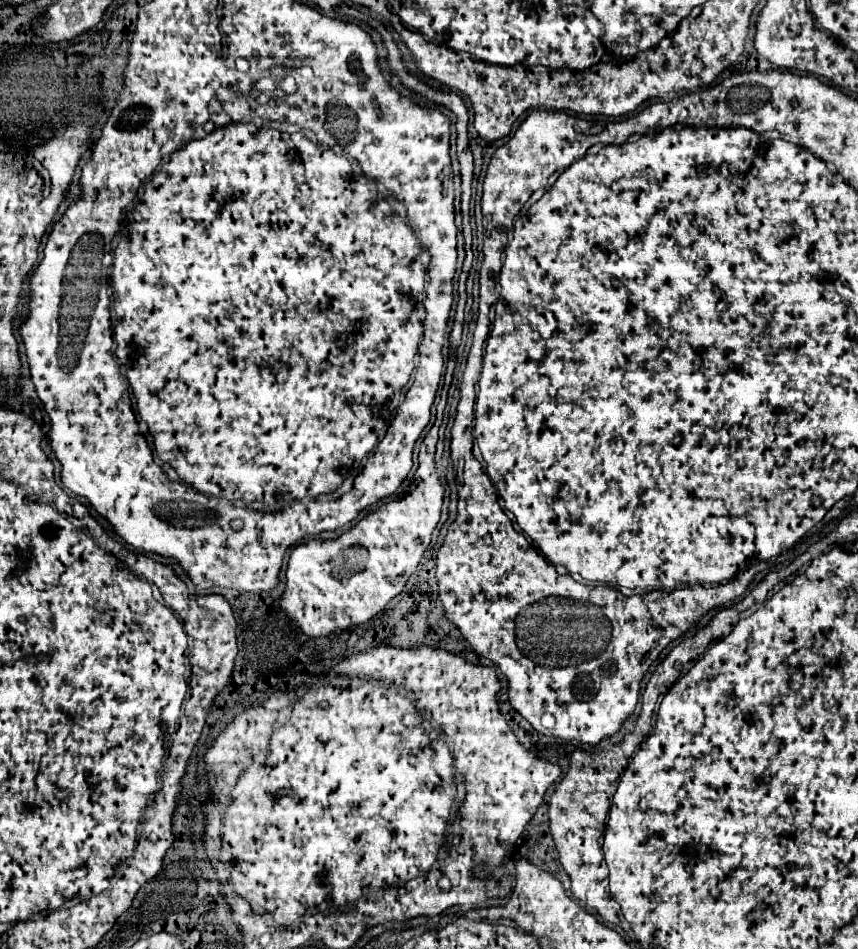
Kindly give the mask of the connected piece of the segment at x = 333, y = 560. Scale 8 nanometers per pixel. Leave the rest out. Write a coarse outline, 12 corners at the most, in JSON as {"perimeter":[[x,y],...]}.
{"perimeter":[[456,363],[408,494],[292,550],[280,606],[304,634],[368,622],[440,520],[434,455]]}

